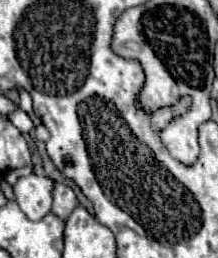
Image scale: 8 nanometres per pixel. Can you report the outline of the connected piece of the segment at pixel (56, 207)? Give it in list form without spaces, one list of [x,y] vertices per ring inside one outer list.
[[[55,183],[55,189],[53,189],[53,213],[59,215],[59,219],[67,219],[71,215],[71,211],[77,207],[77,197],[73,193],[71,187],[67,185],[61,185],[61,183]]]

